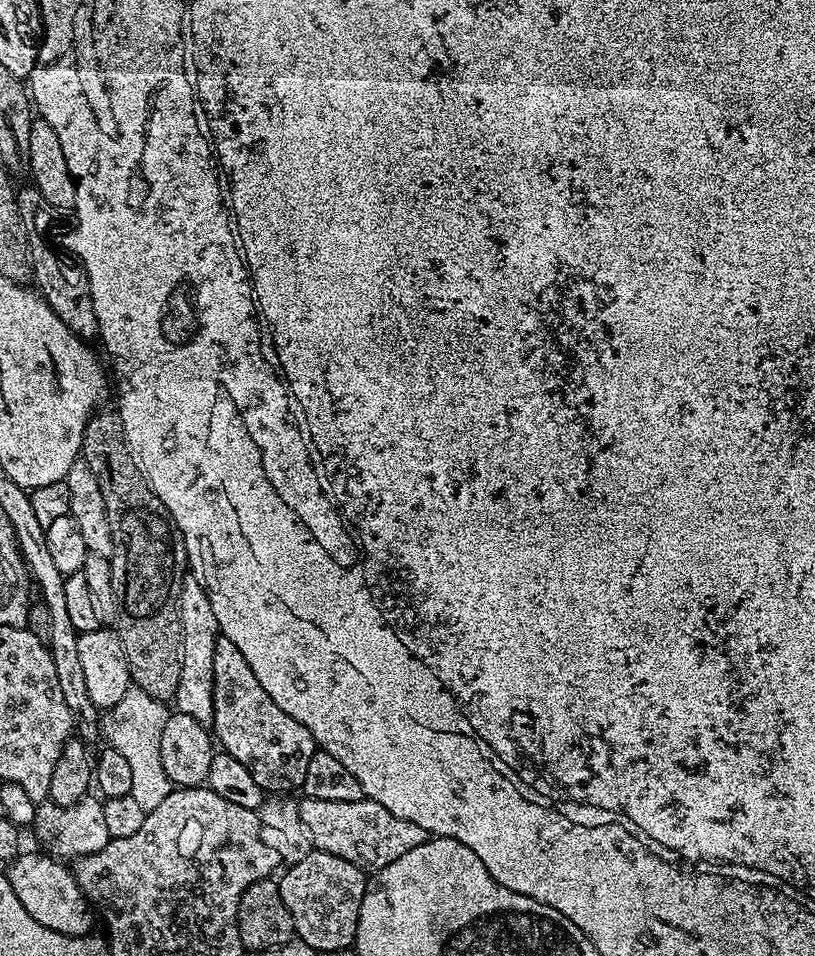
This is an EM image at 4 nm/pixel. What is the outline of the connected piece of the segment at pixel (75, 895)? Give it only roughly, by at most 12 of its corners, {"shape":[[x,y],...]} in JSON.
{"shape":[[21,851],[6,875],[34,922],[93,931],[94,909],[71,867]]}

